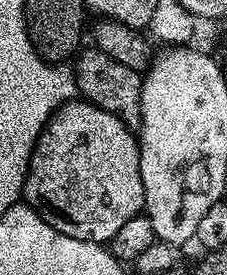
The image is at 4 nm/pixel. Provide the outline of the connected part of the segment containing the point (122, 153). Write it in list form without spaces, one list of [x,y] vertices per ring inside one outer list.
[[[81,97],[62,104],[38,134],[34,152],[22,186],[22,199],[32,210],[38,211],[48,225],[89,243],[109,244],[116,232],[132,217],[143,214],[146,198],[144,181],[140,177],[140,149],[138,135],[127,127],[119,115],[105,111]]]

